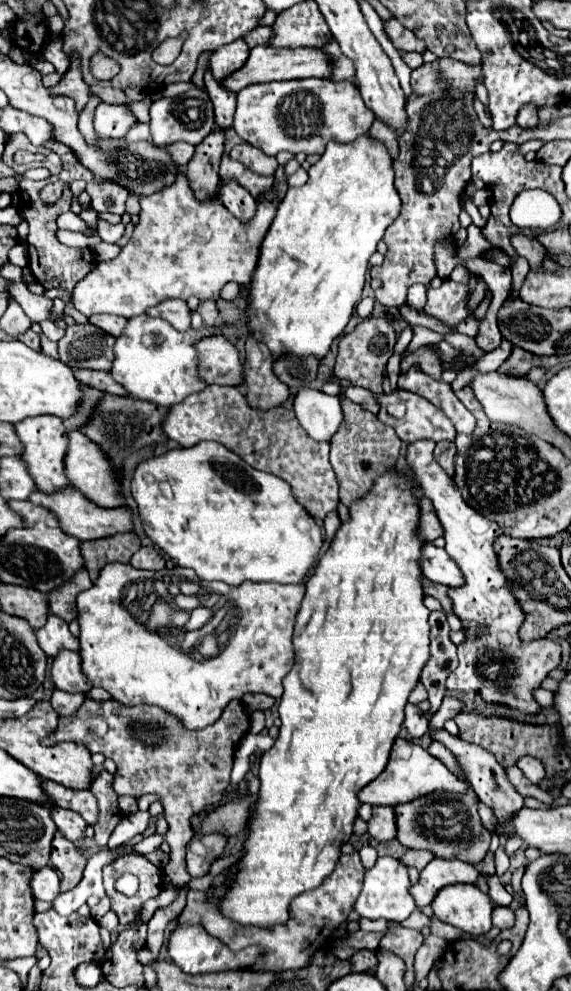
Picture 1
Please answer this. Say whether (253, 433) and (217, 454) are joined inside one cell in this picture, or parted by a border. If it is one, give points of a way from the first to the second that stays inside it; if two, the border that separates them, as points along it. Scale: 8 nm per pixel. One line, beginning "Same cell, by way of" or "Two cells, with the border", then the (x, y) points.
Two cells, with the border (191, 448), (192, 446), (197, 446), (200, 442), (219, 442), (222, 446), (226, 446), (226, 448), (238, 454), (245, 464), (252, 466)

